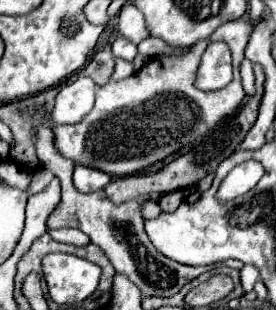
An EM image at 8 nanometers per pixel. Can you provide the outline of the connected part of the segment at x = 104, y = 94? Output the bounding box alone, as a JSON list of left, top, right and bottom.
[54,19,252,177]

